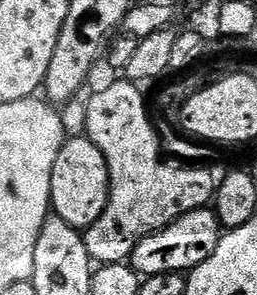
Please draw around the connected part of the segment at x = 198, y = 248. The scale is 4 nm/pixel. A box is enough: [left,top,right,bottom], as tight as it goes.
[131,207,223,277]

